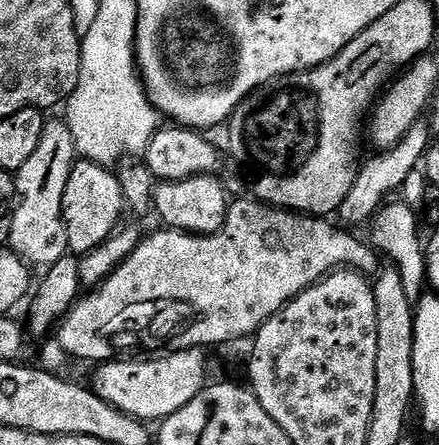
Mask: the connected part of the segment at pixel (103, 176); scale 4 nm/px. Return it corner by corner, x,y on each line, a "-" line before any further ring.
76,159
63,199
63,229
67,235
68,249
80,257
92,248
101,246
101,242
105,242
105,238
120,227
124,219
123,211
125,205
118,175
110,167
91,160

